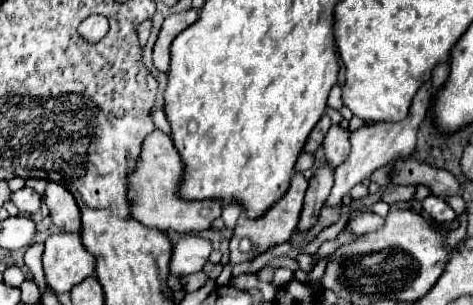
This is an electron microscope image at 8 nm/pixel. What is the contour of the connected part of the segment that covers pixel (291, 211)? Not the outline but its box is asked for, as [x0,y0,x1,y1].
[228,172,308,268]

